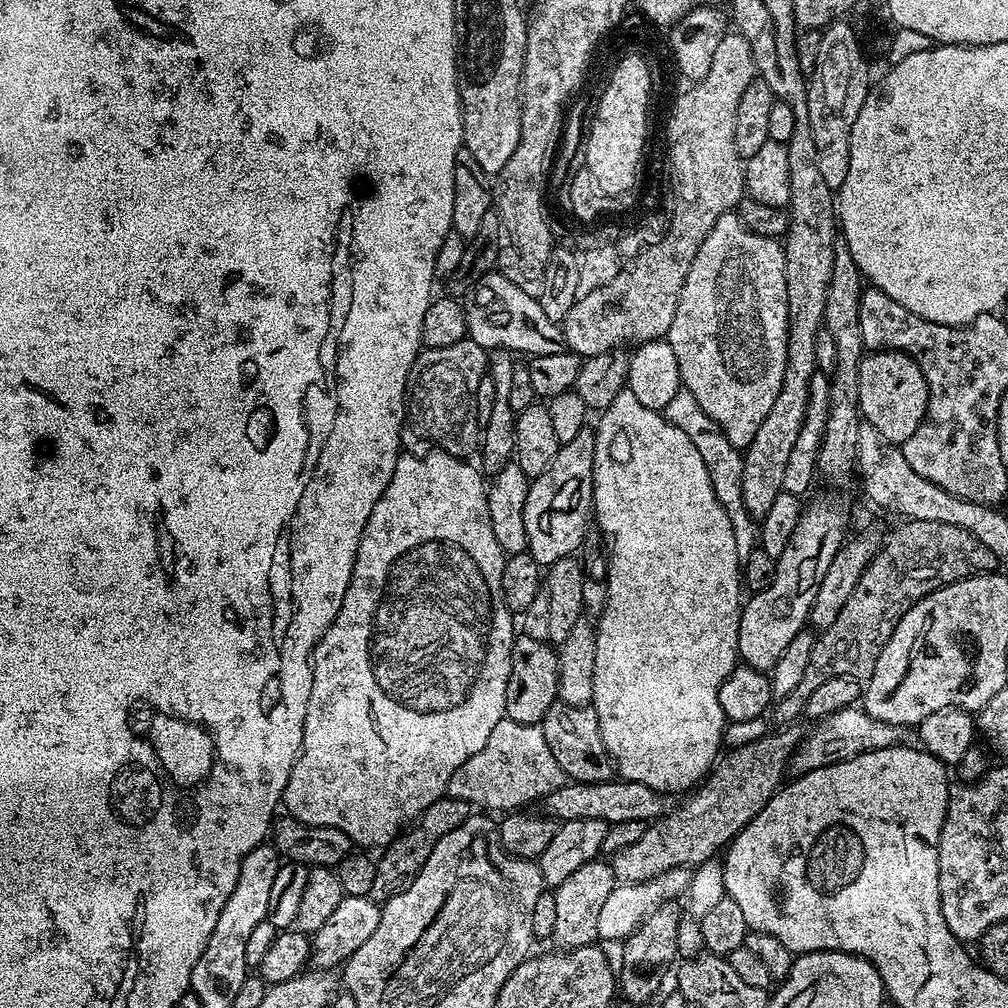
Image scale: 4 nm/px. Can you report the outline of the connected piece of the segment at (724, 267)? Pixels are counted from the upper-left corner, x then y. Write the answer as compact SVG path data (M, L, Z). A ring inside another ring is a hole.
M735 211L722 214L714 222L714 230L706 234L706 242L698 246L698 254L694 254L694 266L686 274L666 340L678 360L683 391L694 394L698 406L718 422L732 445L741 450L748 448L754 434L758 434L758 426L770 414L770 406L774 406L774 398L782 390L782 374L786 374L788 307L781 241L754 234Z

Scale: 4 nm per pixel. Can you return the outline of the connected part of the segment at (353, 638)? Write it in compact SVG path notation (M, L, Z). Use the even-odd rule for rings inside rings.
M428 450L425 456L400 455L394 466L394 474L382 498L378 498L360 539L350 586L346 590L346 598L342 598L342 610L338 610L334 622L328 627L326 634L322 634L312 652L310 706L306 706L302 746L286 782L282 804L285 809L288 807L287 815L291 819L300 820L306 825L342 830L352 839L353 845L363 846L365 849L372 848L375 844L391 844L431 804L444 797L450 778L454 778L454 770L458 770L458 766L462 766L466 758L474 758L474 754L478 754L478 750L486 746L494 726L505 719L506 682L510 682L510 658L514 639L514 616L508 611L502 598L502 570L506 553L502 546L498 546L498 538L494 538L494 530L490 526L485 473L477 465L476 469L468 463L472 462L439 450Z

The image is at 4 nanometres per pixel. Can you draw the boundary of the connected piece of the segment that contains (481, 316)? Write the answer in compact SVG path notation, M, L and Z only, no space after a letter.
M498 270L478 278L462 303L468 327L467 339L486 350L507 350L513 354L525 352L528 358L565 351L563 327L546 318L546 310L542 310L537 297L526 294L526 290L518 290L518 286Z

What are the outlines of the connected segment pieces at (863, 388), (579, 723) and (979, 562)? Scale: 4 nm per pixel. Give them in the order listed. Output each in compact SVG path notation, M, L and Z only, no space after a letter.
M868 352L858 366L860 415L894 445L903 446L918 430L928 409L926 378L914 357L906 352Z
M559 702L552 704L542 721L546 746L554 754L554 762L562 766L569 781L577 780L593 784L613 779L614 765L602 742L602 730L598 730L598 714L591 706L579 708Z
M905 519L898 525L889 536L881 543L880 552L866 566L862 578L858 578L858 586L854 586L854 594L850 594L850 599L846 601L846 606L842 606L842 611L838 614L834 626L823 629L816 636L816 645L810 654L810 663L806 665L806 674L802 674L802 682L790 694L779 697L774 704L774 713L780 722L796 722L801 719L806 698L814 694L817 686L822 686L826 678L835 676L852 676L861 682L867 681L868 676L874 670L874 662L878 662L878 654L882 654L882 646L890 642L890 634L898 626L902 614L910 610L922 598L929 596L934 590L944 588L947 584L953 584L959 580L965 580L967 576L980 576L983 572L997 571L997 562L994 554L990 552L967 530L958 526L938 521L918 521Z

